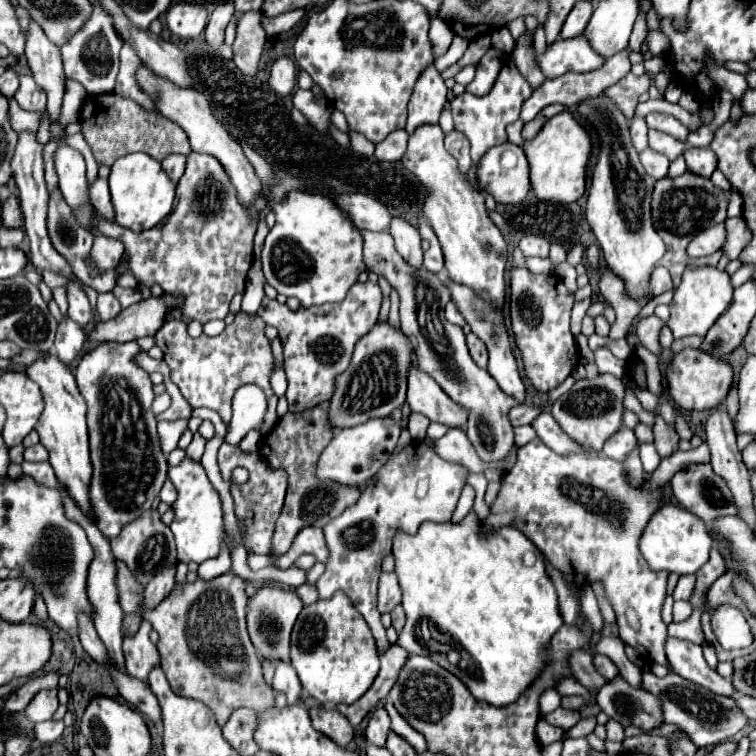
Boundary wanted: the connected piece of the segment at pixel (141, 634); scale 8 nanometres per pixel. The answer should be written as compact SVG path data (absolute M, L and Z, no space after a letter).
M144 620L140 622L140 630L132 636L124 636L124 642L122 642L126 670L140 680L148 680L148 670L152 670L160 662L158 650L148 638L150 630L152 630L150 622Z

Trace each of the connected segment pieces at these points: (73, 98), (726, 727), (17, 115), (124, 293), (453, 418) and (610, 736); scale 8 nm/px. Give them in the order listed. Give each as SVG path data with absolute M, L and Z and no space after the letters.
M66 80L66 94L64 94L64 104L62 104L62 112L60 112L62 124L70 124L70 122L78 120L78 112L80 112L80 106L86 95L86 90L79 82Z
M642 672L642 688L652 692L652 694L656 694L662 700L664 722L678 724L684 732L690 734L692 742L696 746L700 746L700 748L714 746L718 742L726 742L738 730L742 730L746 726L746 722L748 722L742 716L742 712L736 708L732 698L710 694L702 686L698 686L698 684L694 684L690 680L680 678L678 674L668 674L664 678L658 678L652 672Z
M10 100L10 122L16 132L38 132L40 120L46 112L22 112L14 100Z
M117 285L112 291L113 294L118 298L122 308L127 308L142 299L141 290L139 288L125 289Z
M414 366L408 372L408 404L412 412L424 414L448 428L464 428L468 420L468 410L452 402L434 378L428 378L428 374Z
M610 719L606 724L607 729L607 739L608 740L616 740L616 742L624 742L624 728L620 726L620 722L616 722L616 720Z

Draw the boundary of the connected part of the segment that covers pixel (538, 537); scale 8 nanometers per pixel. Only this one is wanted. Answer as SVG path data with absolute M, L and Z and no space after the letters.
M536 438L518 448L516 464L504 472L490 514L480 520L480 530L482 534L504 526L520 530L562 572L576 598L584 586L600 582L620 622L620 638L644 660L668 666L664 652L668 632L660 616L668 572L650 570L638 548L640 534L660 502L662 490L644 492L642 486L632 486L620 462L604 454L556 454Z

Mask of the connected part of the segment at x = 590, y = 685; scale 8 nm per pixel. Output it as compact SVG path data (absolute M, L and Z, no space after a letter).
M576 650L572 656L570 656L570 666L572 666L572 676L576 676L576 680L586 686L588 690L600 690L604 684L608 684L606 678L602 678L594 664L592 664L592 656L590 652L584 652L584 650Z

